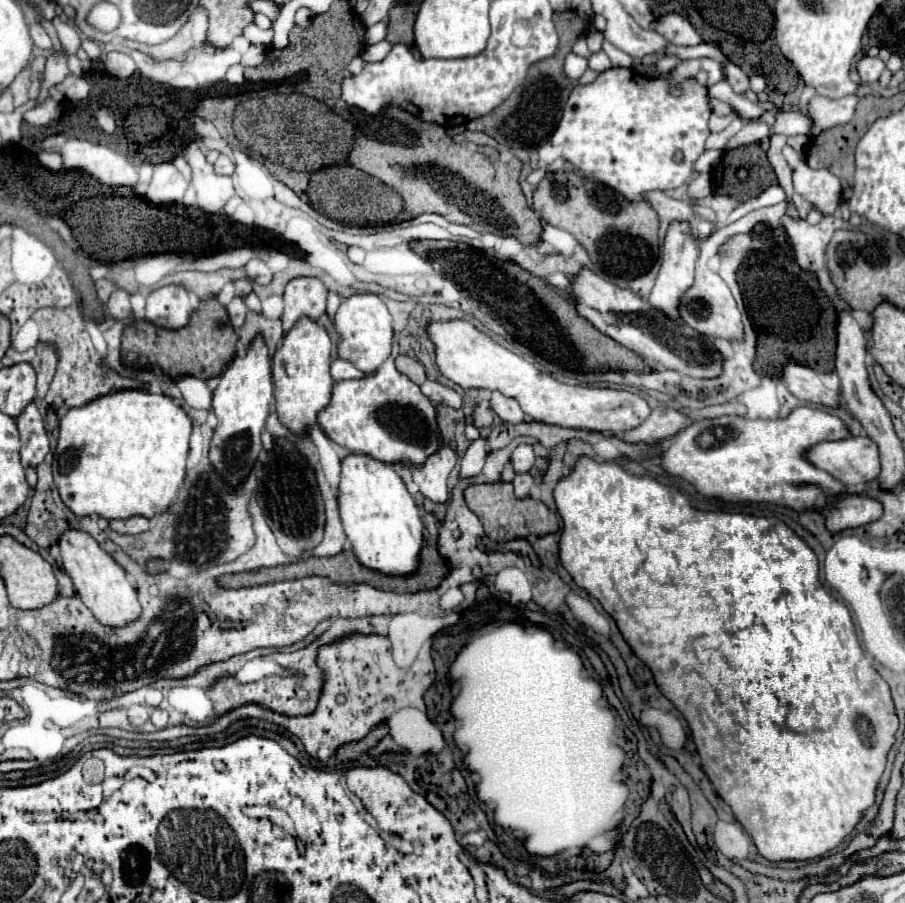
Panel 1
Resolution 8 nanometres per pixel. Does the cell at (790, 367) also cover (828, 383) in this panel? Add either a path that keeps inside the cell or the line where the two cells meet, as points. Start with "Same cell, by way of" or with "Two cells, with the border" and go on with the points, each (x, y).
Same cell, by way of (827, 382)

